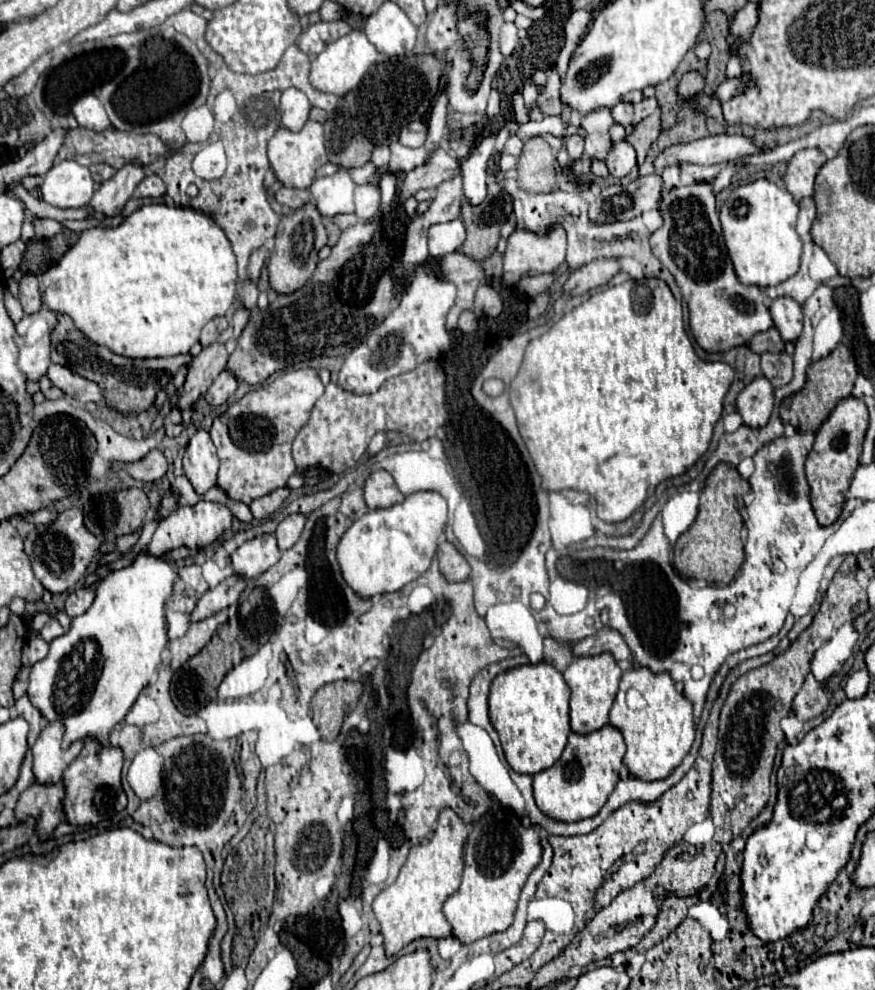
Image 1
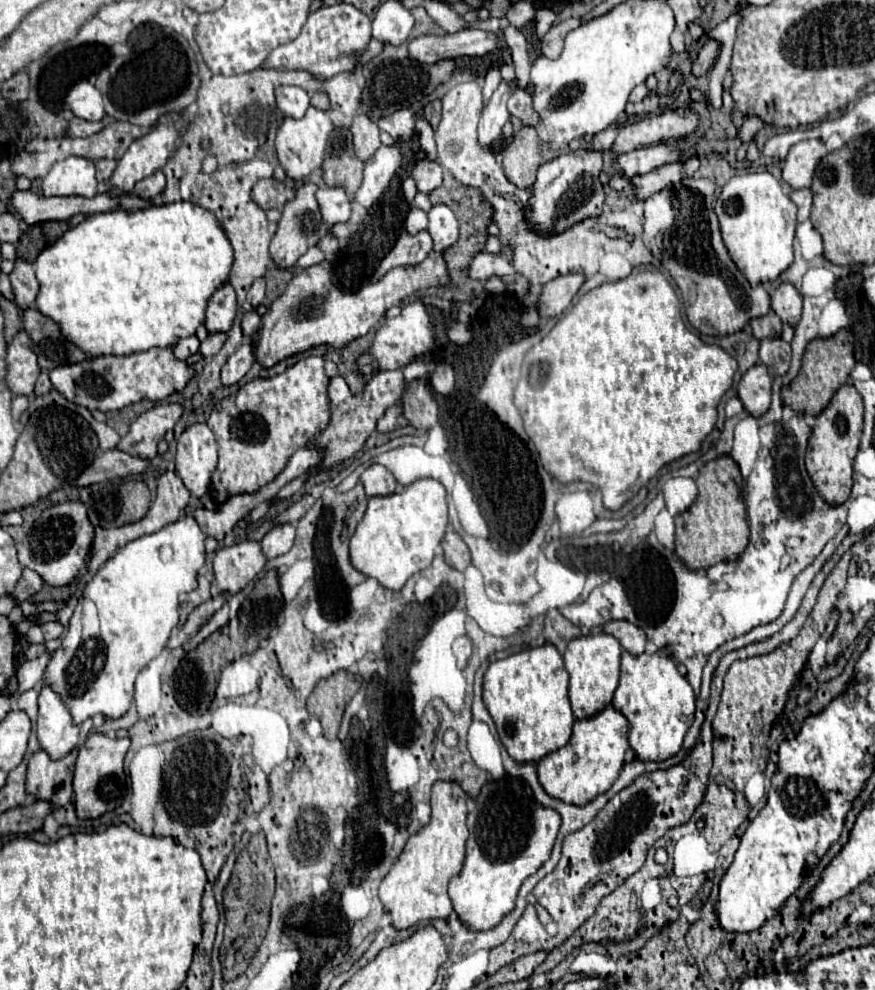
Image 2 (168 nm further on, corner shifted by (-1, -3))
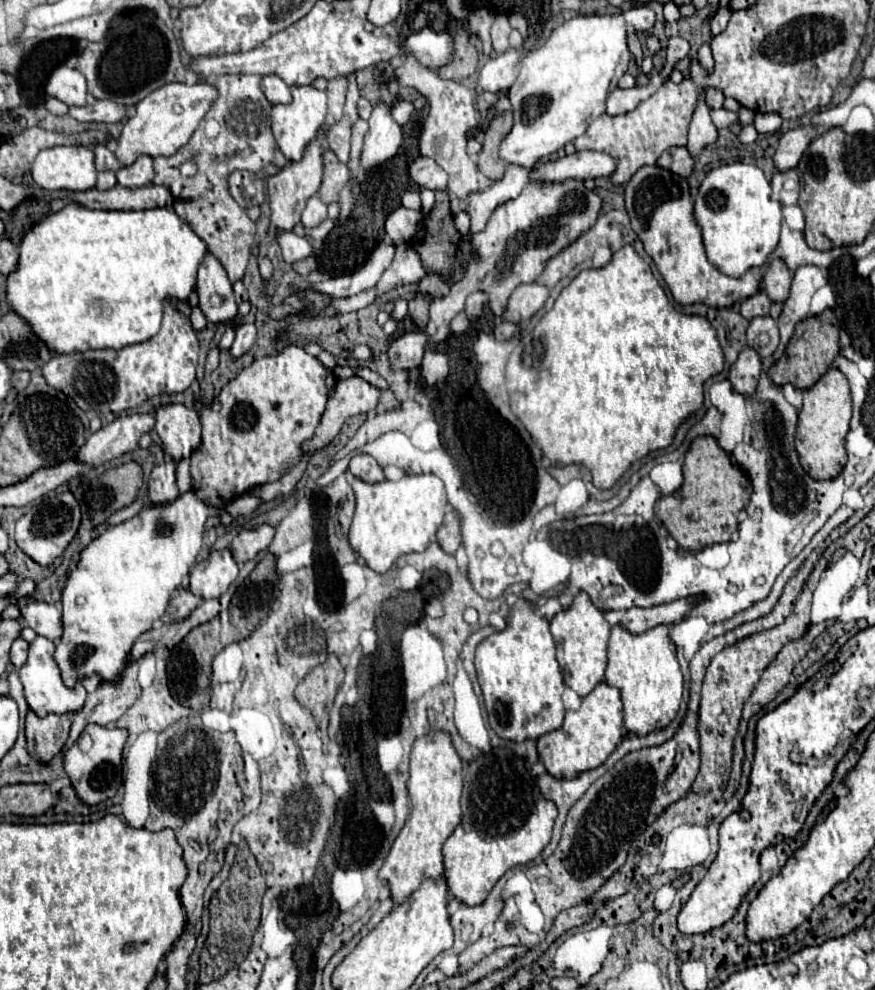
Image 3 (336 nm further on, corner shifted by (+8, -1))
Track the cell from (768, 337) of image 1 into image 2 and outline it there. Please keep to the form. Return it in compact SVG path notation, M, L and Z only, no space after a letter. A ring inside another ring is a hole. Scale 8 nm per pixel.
M770 310L768 314L764 314L760 318L752 318L750 326L752 326L752 332L758 340L776 338L776 336L782 334L782 322L780 322L780 318L776 316L774 310Z

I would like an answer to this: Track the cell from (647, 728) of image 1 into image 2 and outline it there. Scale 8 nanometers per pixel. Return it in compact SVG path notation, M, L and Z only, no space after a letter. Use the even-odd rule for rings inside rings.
M660 648L654 654L632 656L622 652L620 684L614 692L612 704L628 718L630 722L630 746L636 752L636 758L644 760L666 760L682 748L684 734L688 732L694 720L694 702L686 676L678 672L678 662L672 658L668 648Z

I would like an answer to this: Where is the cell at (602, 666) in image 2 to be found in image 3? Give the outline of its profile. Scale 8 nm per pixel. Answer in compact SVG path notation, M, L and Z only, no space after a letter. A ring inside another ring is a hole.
M581 592L571 608L563 610L551 620L551 634L557 646L557 662L563 672L563 682L567 688L575 690L581 698L589 696L597 684L605 680L607 668L607 642L609 642L611 626L605 622L603 612L593 606L589 596Z

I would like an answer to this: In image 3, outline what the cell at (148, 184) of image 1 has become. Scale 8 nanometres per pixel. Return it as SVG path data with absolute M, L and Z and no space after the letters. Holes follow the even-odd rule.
M139 156L135 160L135 164L131 166L125 166L117 172L117 182L125 188L143 188L147 184L151 184L153 180L153 164L151 164L151 158L149 156Z

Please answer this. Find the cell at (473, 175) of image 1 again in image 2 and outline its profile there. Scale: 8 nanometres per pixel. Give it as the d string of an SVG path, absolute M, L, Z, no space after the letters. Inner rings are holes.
M506 80L500 82L500 86L494 90L490 100L482 108L480 116L480 126L478 126L478 136L482 146L490 146L496 138L502 136L502 126L510 118L506 110L506 100L518 90L518 84L508 84Z

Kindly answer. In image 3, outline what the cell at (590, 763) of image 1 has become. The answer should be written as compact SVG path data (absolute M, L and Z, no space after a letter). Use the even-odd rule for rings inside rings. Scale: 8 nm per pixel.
M601 682L589 696L581 700L579 710L565 714L563 726L559 730L547 732L537 740L539 762L551 776L575 776L575 772L587 772L587 768L601 766L607 756L617 748L623 726L623 706L617 688Z

